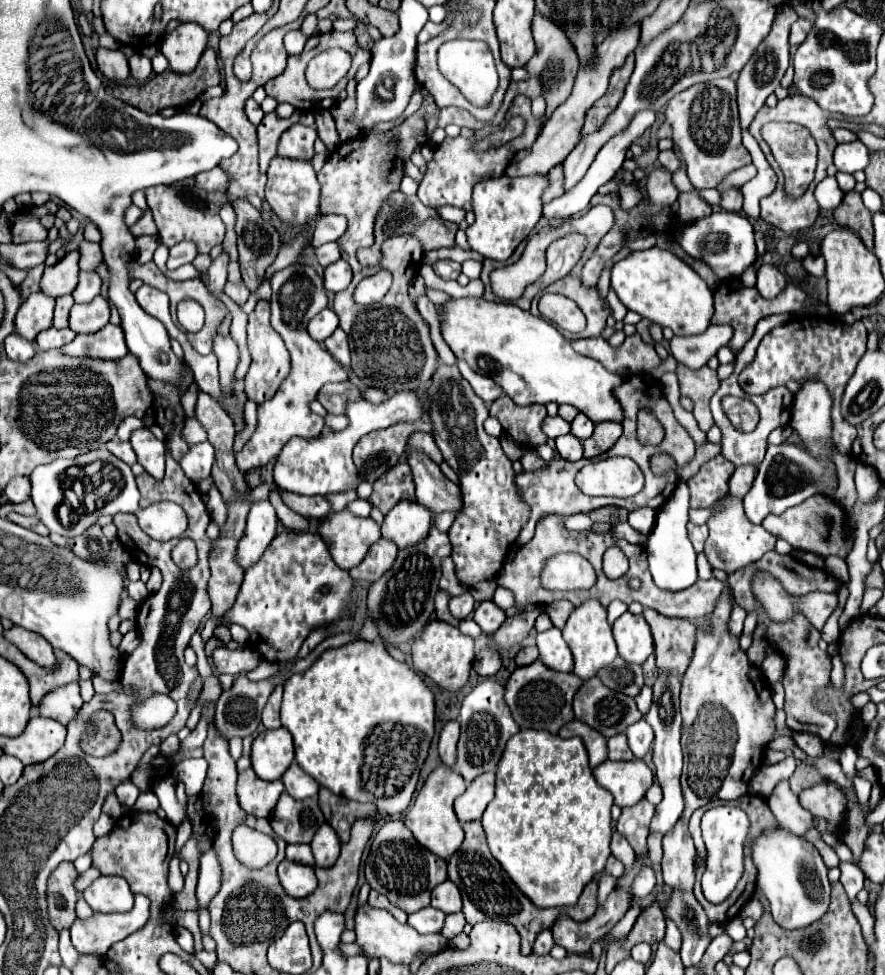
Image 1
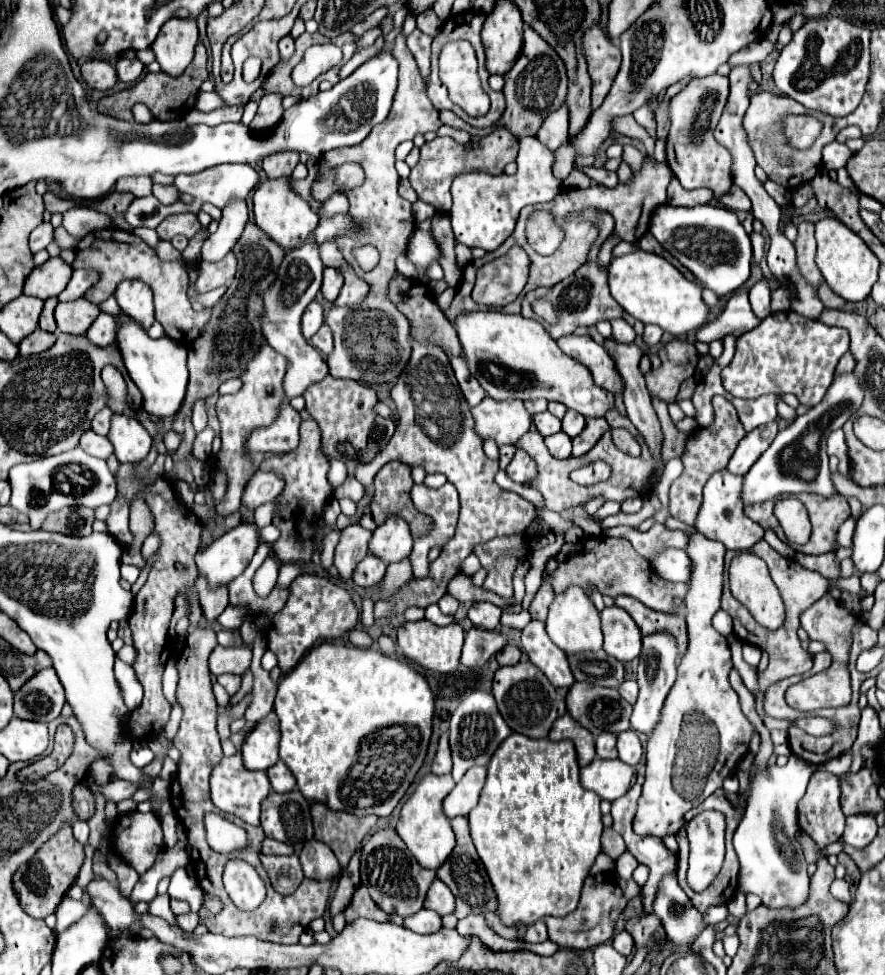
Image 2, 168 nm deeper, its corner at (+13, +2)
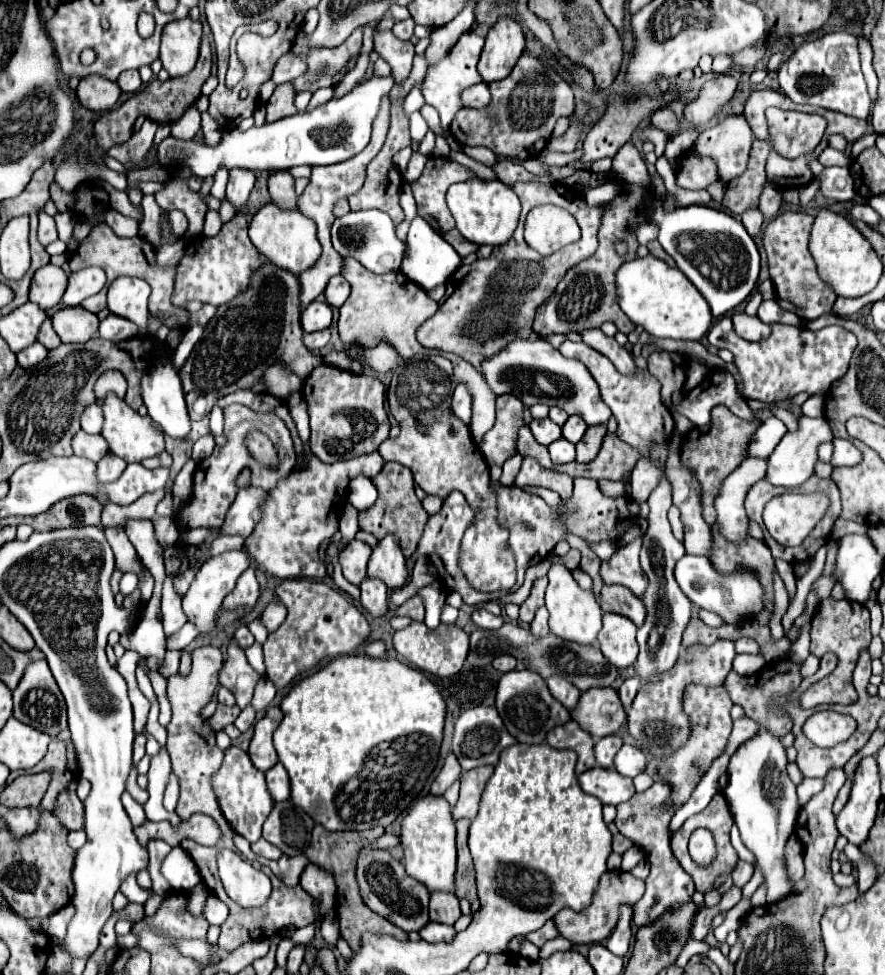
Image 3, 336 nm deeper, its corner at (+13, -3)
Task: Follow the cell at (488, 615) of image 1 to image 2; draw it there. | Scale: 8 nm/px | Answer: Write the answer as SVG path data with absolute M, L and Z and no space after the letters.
M475 602L469 608L469 620L479 628L495 630L499 626L499 618L501 618L501 608L489 602Z

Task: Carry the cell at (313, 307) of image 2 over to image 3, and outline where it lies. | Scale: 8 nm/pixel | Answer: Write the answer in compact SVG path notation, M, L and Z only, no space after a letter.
M313 301L303 313L301 313L301 325L303 331L313 333L327 329L331 325L331 307L325 301Z

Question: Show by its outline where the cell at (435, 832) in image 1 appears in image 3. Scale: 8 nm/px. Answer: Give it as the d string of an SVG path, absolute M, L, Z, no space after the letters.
M427 795L421 797L401 821L403 861L407 875L427 885L429 891L453 891L453 875L455 875L455 821L451 817L451 807L445 797Z

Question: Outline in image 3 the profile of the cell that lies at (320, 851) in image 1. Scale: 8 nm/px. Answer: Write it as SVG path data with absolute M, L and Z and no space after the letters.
M309 863L301 875L299 883L313 899L321 903L321 915L325 915L337 901L337 885L331 871Z

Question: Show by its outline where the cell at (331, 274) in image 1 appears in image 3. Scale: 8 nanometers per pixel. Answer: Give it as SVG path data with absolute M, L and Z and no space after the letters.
M335 275L335 277L331 277L329 279L329 283L327 283L327 289L325 289L325 301L329 303L329 305L333 305L333 307L341 307L345 301L347 301L347 297L349 297L349 283L341 277L341 275Z

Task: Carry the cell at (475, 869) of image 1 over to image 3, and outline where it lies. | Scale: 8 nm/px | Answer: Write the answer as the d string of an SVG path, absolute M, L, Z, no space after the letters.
M469 819L457 821L457 873L455 873L455 895L459 899L467 899L469 903L477 899L475 885L475 865L467 847L467 831Z

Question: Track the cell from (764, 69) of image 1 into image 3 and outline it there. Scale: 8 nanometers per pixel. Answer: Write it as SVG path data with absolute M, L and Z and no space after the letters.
M729 115L717 125L703 129L695 143L701 155L711 155L717 163L719 179L729 183L741 177L749 163L753 131L743 115Z

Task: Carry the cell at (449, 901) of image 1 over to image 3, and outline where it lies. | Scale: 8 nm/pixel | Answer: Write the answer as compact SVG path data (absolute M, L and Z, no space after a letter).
M433 891L431 903L429 903L429 917L431 917L431 921L453 925L461 917L459 899L445 891Z

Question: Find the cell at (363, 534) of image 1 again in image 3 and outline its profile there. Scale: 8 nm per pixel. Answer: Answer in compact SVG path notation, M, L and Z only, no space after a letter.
M353 539L339 555L339 563L343 567L343 575L349 583L359 585L367 577L367 561L371 555L371 547L363 541Z

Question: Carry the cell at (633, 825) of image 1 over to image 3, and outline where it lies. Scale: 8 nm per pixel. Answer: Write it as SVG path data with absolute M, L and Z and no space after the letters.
M657 781L647 791L635 793L629 801L617 805L615 825L617 825L619 833L625 835L627 839L631 839L633 845L641 847L651 865L651 873L645 879L645 883L647 883L645 895L635 903L635 909L633 909L633 923L639 927L653 923L667 911L679 911L681 905L693 901L693 893L695 893L695 885L691 883L691 877L683 871L683 867L679 865L679 861L675 859L675 855L669 847L669 821L671 821L675 809L667 809L667 811L661 809L661 805L667 801L667 797L669 797L669 789L665 787L665 783Z

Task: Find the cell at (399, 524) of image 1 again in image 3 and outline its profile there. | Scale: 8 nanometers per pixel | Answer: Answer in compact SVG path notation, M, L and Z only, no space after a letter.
M387 535L377 543L369 559L367 575L383 579L389 589L399 589L405 585L409 573L405 565L405 555L395 535Z

